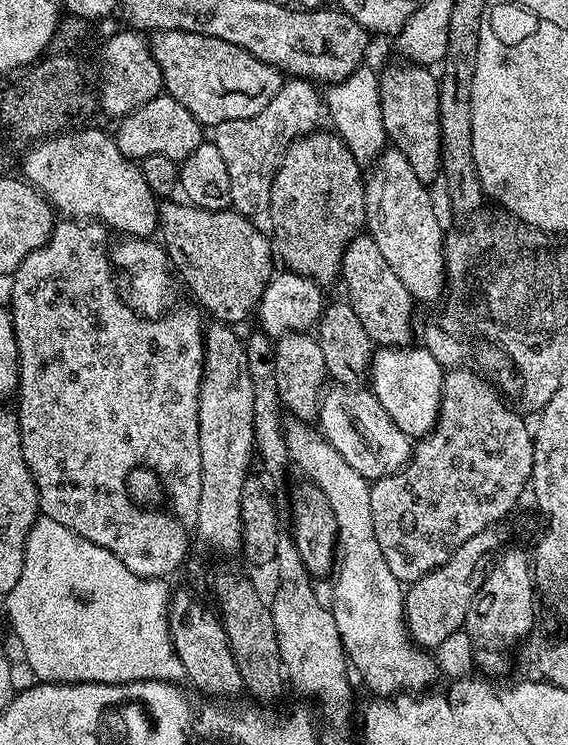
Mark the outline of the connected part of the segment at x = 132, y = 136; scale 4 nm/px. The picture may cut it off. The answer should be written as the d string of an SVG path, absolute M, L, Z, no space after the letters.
M167 94L155 96L150 102L138 106L138 110L123 117L119 124L120 129L114 132L118 150L129 160L137 162L150 154L162 154L179 162L194 154L194 150L198 150L198 146L206 140L205 129L196 121L194 114L190 114L190 110L182 106L182 102Z

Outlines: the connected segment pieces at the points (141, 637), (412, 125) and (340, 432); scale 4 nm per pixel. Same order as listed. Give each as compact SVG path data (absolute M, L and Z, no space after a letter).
M41 515L26 538L22 578L6 597L12 632L24 651L24 660L37 681L46 684L125 684L135 680L185 679L184 667L172 645L168 629L170 588L160 578L145 578L126 570L110 550L94 546L62 522Z
M405 60L397 61L379 73L379 101L382 107L383 128L387 132L389 143L404 154L419 180L430 186L441 175L439 79L429 67L422 67Z
M356 386L329 387L320 401L319 420L319 431L324 433L330 446L334 446L334 450L338 450L338 454L369 482L379 482L400 471L412 456L413 437L402 434L402 430L394 426L394 418L382 410L382 402L378 402L371 391Z

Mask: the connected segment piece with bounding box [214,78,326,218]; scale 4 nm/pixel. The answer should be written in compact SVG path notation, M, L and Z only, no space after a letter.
M303 78L285 79L280 85L278 94L274 94L274 98L270 98L270 106L266 106L266 110L254 114L254 118L242 118L215 125L214 142L222 154L222 159L226 161L226 171L230 173L231 207L235 211L241 212L243 216L256 218L259 212L260 215L267 213L270 206L270 186L278 163L276 148L283 149L285 146L291 145L292 141L299 136L305 136L307 132L315 132L321 127L320 115L322 117L325 115L326 104L322 99L322 92L316 88L319 87L310 80Z

